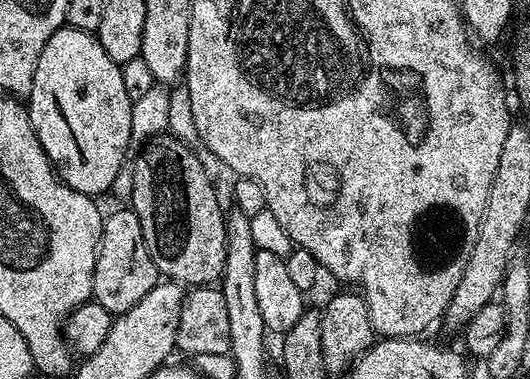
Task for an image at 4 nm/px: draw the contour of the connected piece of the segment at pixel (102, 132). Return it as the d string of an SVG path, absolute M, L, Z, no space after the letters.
M66 25L60 27L45 49L41 49L41 61L37 61L37 73L33 73L33 89L29 96L31 124L55 166L55 174L65 185L92 197L110 192L117 173L124 167L127 147L131 141L131 104L133 100L125 93L121 82L121 66L115 63L105 49L101 49L98 38L92 32L82 31Z

